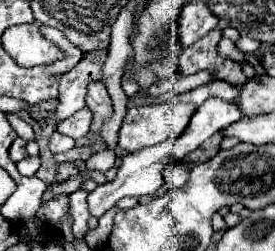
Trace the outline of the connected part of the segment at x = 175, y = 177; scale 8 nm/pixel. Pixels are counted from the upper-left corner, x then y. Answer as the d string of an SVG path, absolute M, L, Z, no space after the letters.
M184 165L168 167L164 171L164 189L180 189L188 181L188 173L190 169L186 169Z

